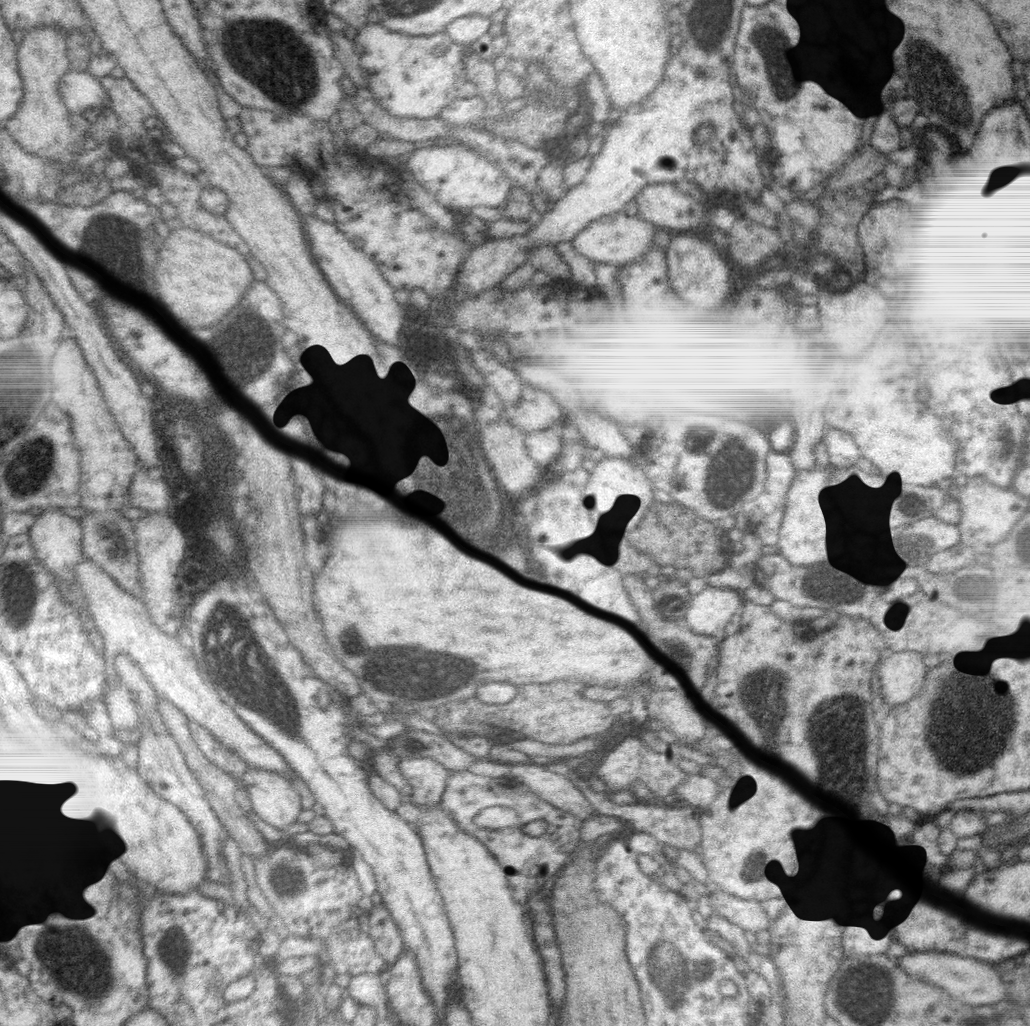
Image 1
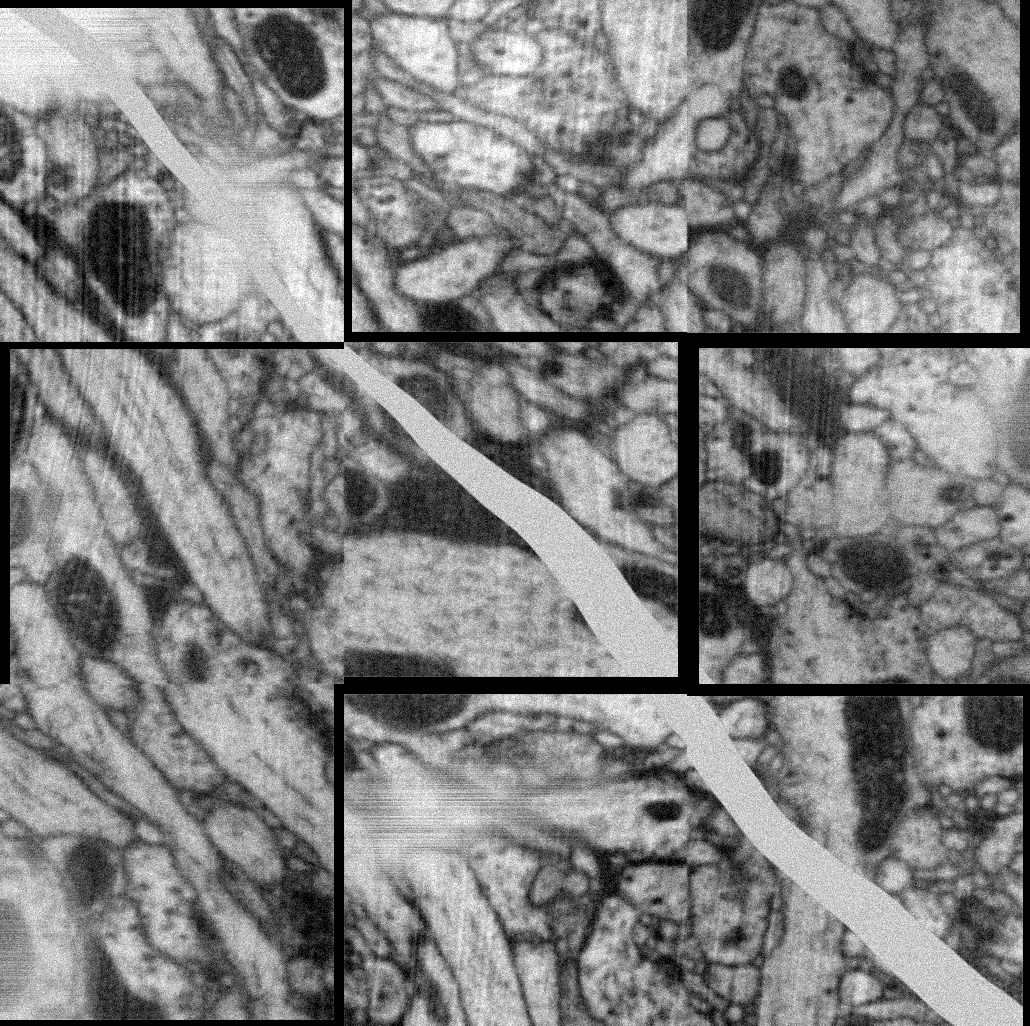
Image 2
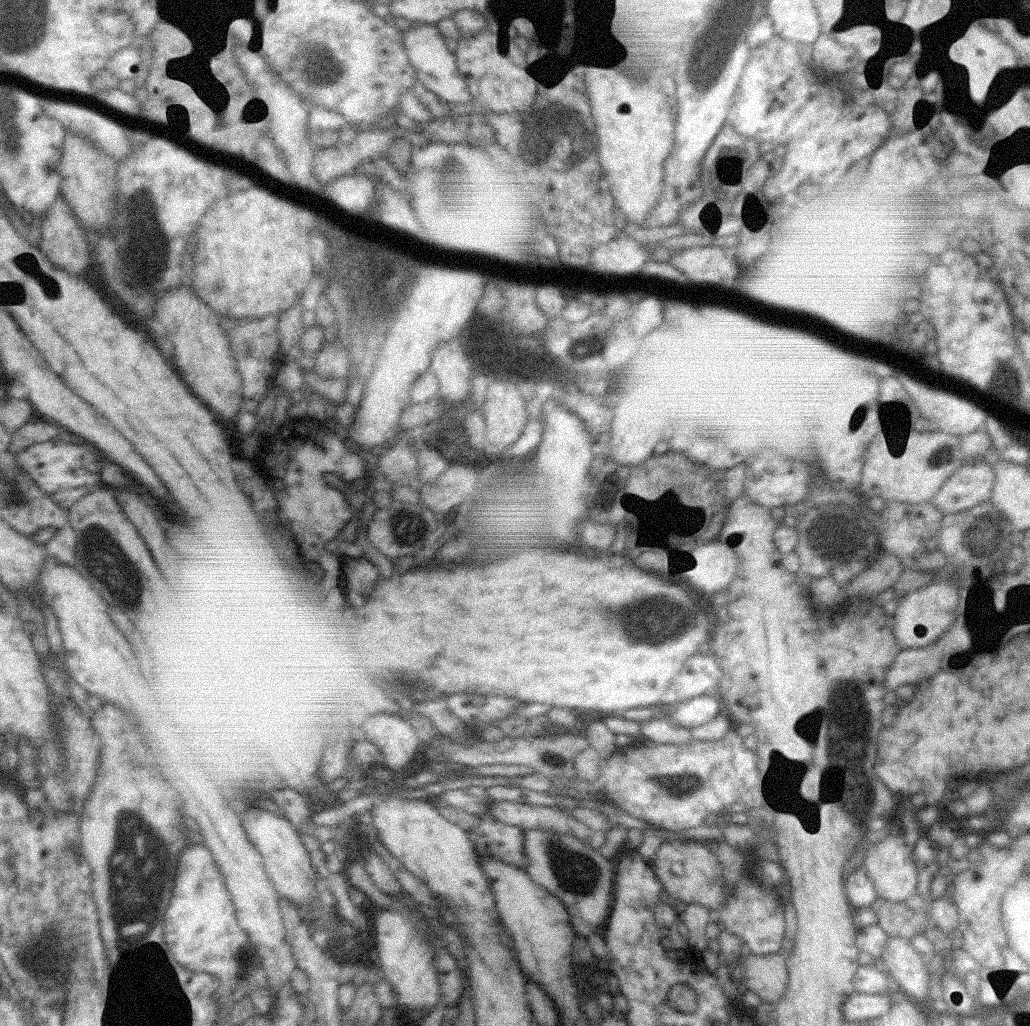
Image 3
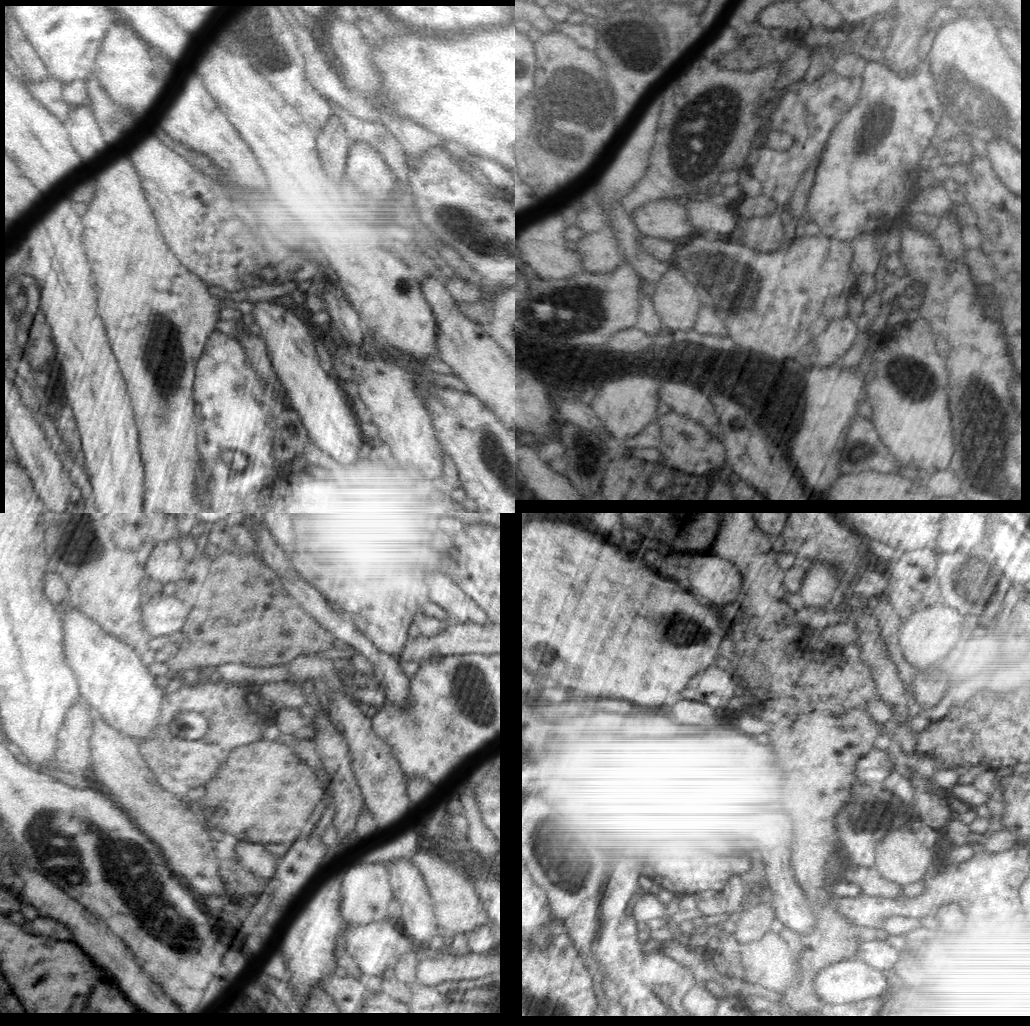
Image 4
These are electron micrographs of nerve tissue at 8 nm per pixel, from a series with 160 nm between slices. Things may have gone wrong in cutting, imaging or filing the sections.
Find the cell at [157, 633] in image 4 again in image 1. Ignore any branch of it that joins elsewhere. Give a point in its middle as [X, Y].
[79, 92]

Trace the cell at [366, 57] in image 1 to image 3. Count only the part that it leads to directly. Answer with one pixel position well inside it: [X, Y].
[435, 66]

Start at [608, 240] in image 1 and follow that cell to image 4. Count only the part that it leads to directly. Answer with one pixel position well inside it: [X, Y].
[667, 220]

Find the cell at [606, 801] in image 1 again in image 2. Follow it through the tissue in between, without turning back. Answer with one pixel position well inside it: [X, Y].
[669, 890]

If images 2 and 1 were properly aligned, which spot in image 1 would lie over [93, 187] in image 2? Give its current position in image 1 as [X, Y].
[93, 200]

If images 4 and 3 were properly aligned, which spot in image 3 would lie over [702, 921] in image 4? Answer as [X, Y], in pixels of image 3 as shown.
[719, 946]

